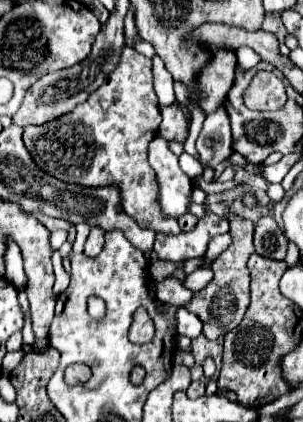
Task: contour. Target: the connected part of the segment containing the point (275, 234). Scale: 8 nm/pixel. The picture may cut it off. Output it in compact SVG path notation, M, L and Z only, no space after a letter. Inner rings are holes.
M262 217L256 223L254 247L256 247L256 253L260 253L262 257L268 257L268 259L286 257L286 235L272 217Z

